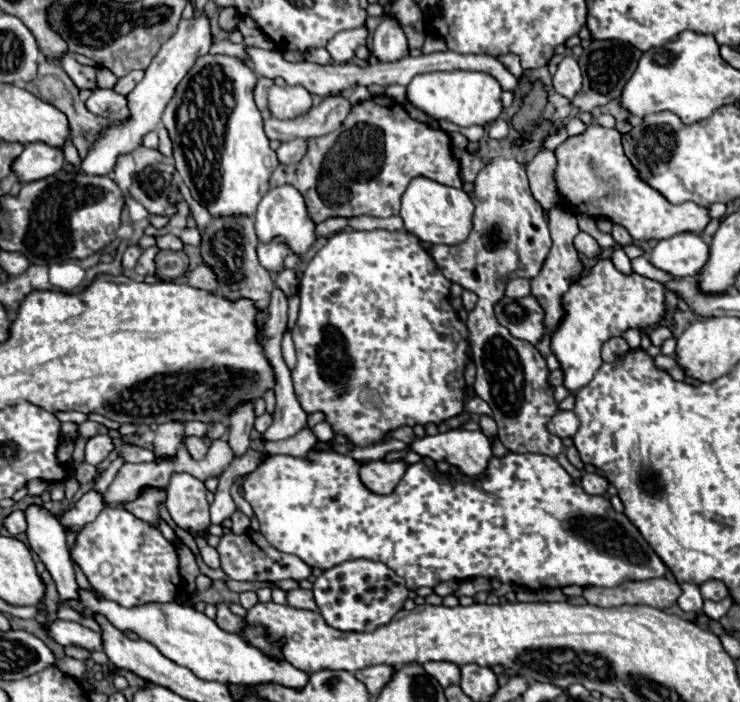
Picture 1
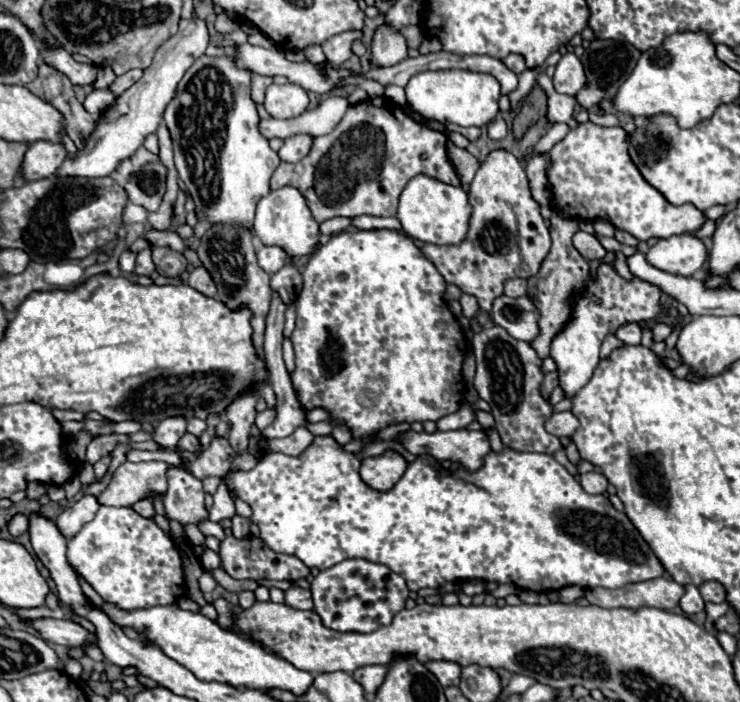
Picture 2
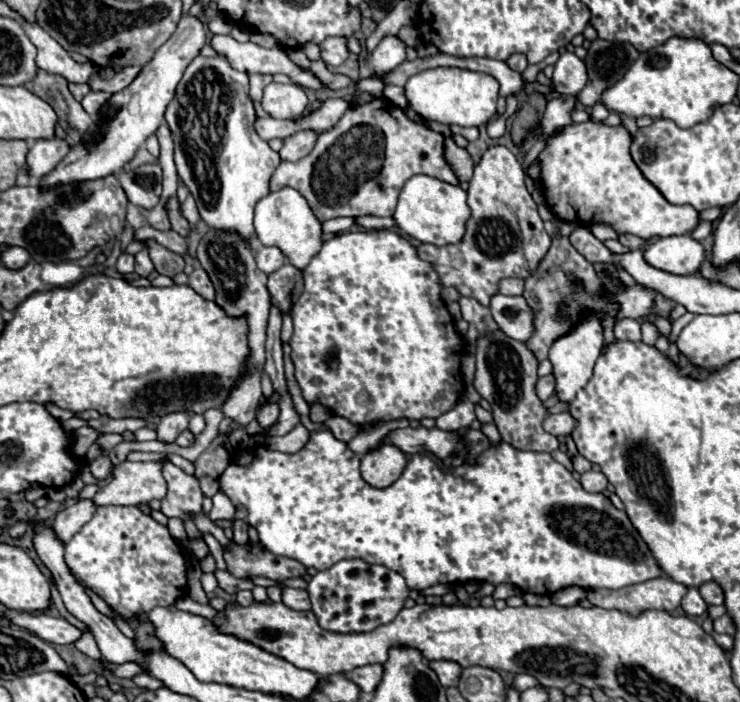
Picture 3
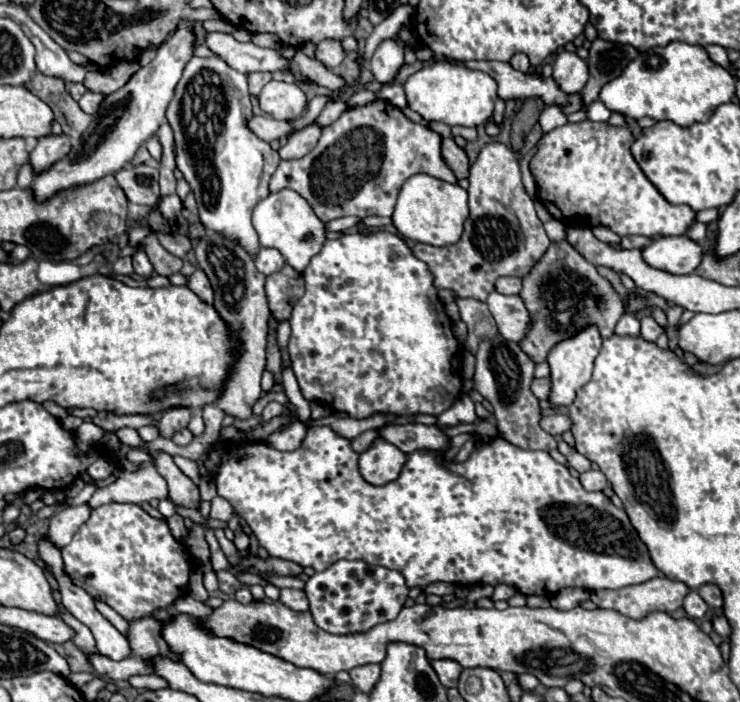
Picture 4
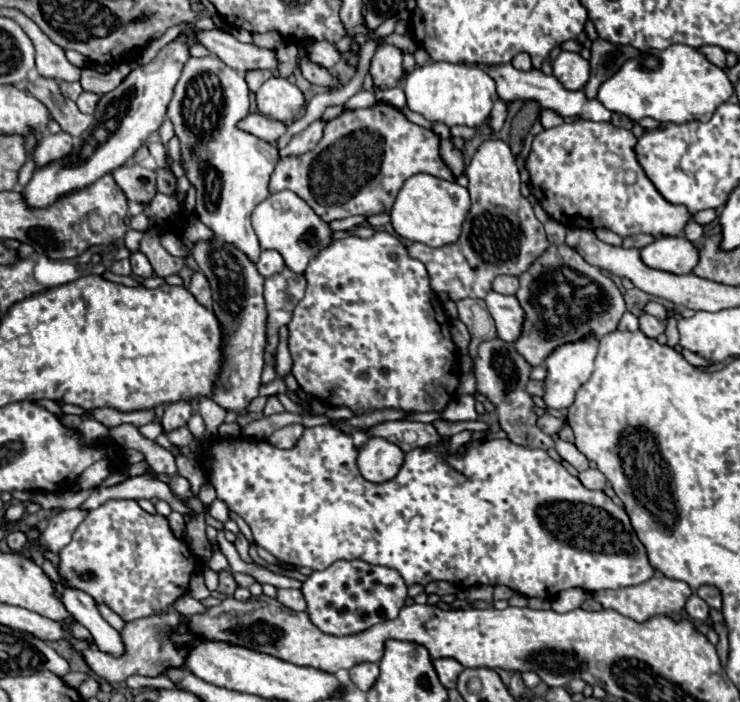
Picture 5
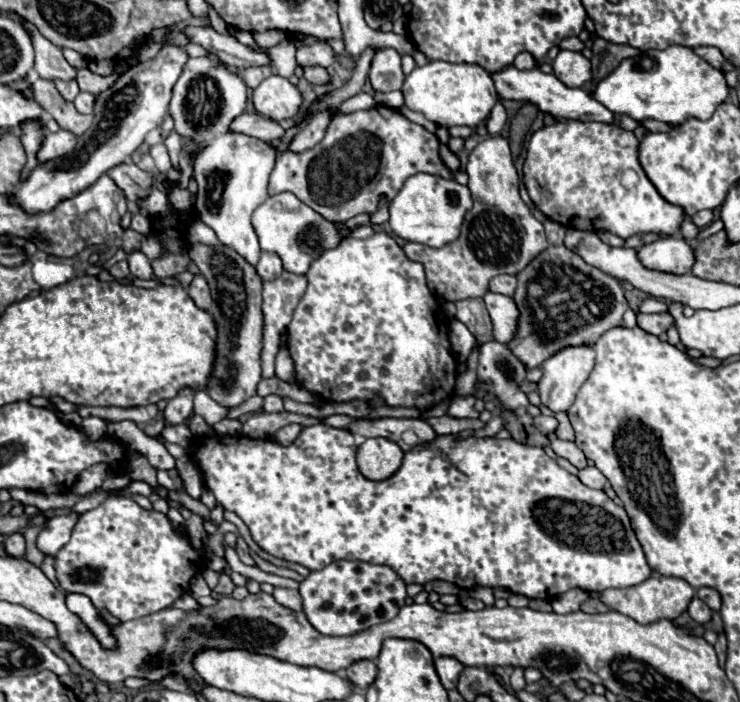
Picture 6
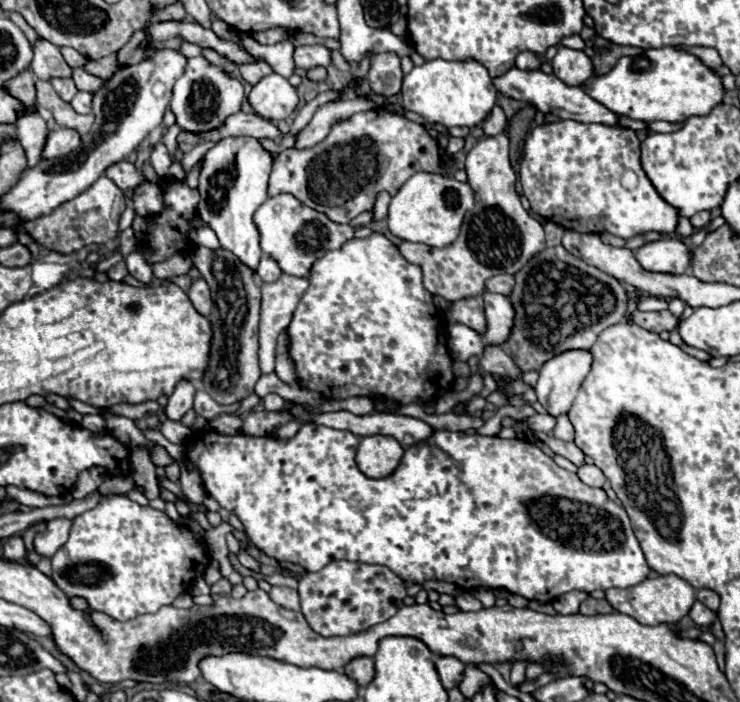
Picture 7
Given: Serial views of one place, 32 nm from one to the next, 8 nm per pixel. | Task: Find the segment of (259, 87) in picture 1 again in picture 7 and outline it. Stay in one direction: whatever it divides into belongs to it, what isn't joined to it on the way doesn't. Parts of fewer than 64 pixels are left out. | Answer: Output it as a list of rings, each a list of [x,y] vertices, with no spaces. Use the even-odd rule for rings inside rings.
[[[262,60],[240,64],[238,70],[240,70],[240,74],[244,76],[244,80],[248,84],[256,84],[256,80],[260,80],[260,78],[264,78],[264,76],[268,76],[272,72],[272,68],[266,62],[262,62]]]

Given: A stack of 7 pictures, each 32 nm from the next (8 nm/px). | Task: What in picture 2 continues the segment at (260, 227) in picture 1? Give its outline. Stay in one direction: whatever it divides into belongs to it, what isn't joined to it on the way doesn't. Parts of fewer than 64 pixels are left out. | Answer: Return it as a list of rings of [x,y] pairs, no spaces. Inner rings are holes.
[[[292,186],[272,190],[258,202],[254,218],[254,234],[260,238],[262,244],[266,246],[274,244],[286,250],[292,256],[292,264],[298,268],[304,266],[320,246],[320,224],[314,220],[304,196]]]

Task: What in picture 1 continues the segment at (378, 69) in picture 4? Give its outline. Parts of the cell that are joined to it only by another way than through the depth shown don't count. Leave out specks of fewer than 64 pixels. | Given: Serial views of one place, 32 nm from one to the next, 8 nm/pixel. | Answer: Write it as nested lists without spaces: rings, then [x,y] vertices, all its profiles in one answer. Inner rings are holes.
[[[384,18],[384,22],[374,32],[372,56],[378,62],[398,62],[408,56],[408,44],[402,28],[396,20]]]

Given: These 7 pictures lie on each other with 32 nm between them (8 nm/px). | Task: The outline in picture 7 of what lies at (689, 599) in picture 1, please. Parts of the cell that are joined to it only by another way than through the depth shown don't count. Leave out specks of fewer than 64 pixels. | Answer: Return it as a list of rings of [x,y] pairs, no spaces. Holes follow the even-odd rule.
[[[696,602],[690,610],[690,618],[694,620],[694,624],[698,624],[702,628],[710,628],[712,622],[716,620],[716,612],[712,612],[710,608],[704,608],[704,604]]]

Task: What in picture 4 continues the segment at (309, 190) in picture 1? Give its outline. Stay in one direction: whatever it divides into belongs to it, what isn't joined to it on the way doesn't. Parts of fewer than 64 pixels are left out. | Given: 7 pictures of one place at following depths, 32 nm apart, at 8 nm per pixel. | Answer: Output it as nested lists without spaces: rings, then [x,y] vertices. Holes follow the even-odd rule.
[[[376,100],[364,108],[348,108],[336,122],[322,130],[312,152],[296,160],[280,160],[270,178],[270,192],[284,188],[298,192],[322,222],[342,216],[390,216],[396,196],[410,176],[424,172],[452,184],[458,182],[440,156],[440,142],[440,134],[410,122],[390,102]],[[342,136],[348,136],[348,166],[316,166],[324,152]]]

